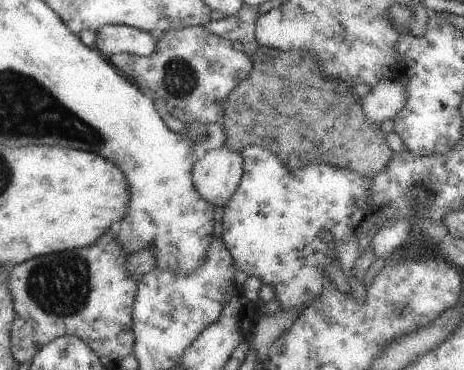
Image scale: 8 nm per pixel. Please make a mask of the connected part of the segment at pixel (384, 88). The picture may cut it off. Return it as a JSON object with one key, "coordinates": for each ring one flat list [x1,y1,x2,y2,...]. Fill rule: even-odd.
{"coordinates":[[383,79,361,98,364,115,379,125,393,119,406,104,407,87,398,79]]}

